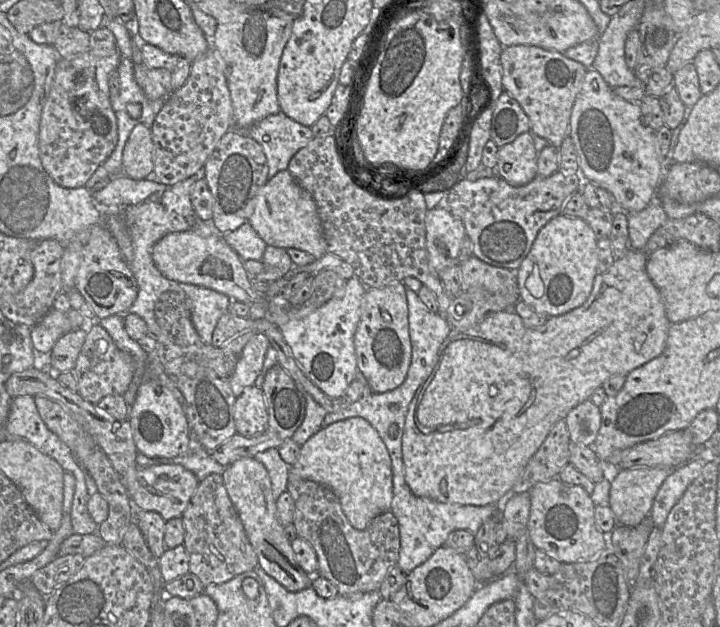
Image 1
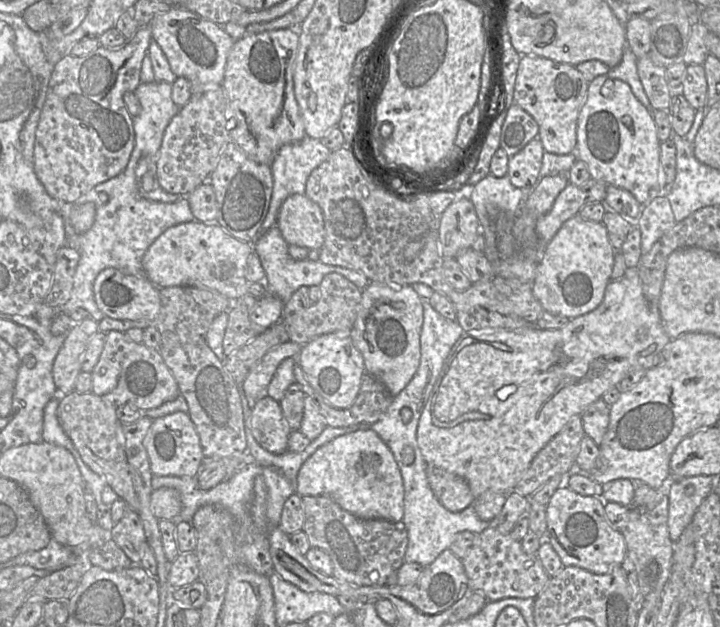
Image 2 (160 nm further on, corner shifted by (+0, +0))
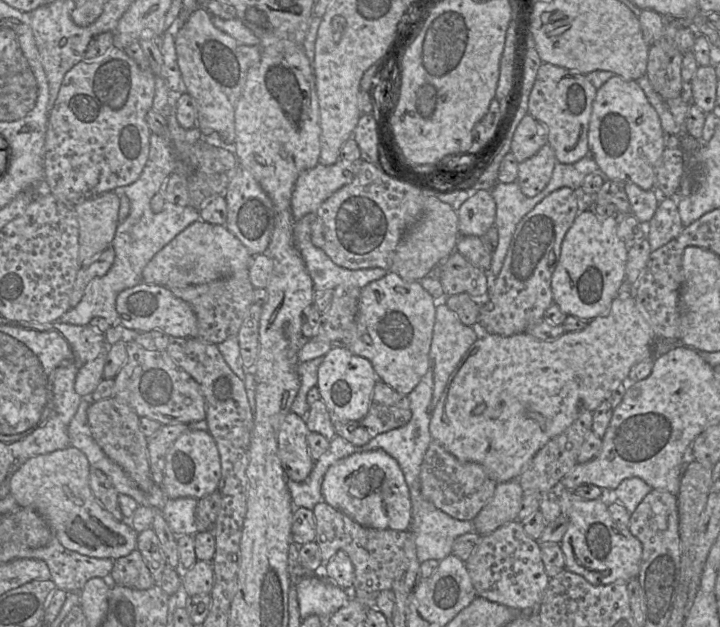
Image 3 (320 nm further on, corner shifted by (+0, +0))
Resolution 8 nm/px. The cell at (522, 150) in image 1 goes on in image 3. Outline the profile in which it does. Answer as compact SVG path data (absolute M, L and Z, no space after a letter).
M547 143L532 157L518 164L517 183L524 195L534 197L549 183L557 163L553 149Z

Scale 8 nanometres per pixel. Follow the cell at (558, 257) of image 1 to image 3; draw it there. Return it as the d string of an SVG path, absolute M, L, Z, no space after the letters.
M582 209L574 219L561 244L561 253L551 278L553 303L566 315L593 319L606 313L625 279L628 248L617 236L617 219L601 218L591 209Z

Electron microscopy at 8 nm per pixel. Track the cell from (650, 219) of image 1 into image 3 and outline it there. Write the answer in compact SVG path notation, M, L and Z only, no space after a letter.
M667 197L662 200L651 220L647 223L647 240L652 251L678 237L684 226L678 211L677 200Z

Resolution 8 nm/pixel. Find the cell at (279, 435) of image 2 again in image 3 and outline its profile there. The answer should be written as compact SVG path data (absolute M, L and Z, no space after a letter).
M292 411L279 427L278 455L286 476L296 482L304 481L314 467L307 444L309 432L304 418Z

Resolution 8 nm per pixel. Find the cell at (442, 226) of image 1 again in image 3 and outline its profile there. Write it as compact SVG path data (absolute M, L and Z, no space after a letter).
M479 190L456 211L460 236L483 236L494 226L496 203L491 191Z

